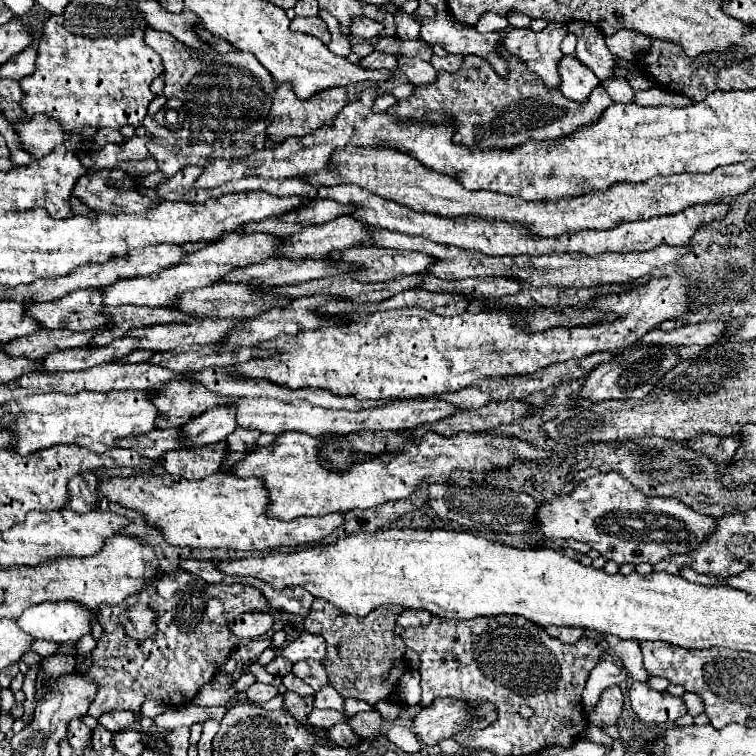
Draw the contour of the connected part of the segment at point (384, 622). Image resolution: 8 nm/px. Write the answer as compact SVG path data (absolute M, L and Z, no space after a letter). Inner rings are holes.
M316 598L310 610L310 616L304 620L304 628L310 634L324 636L326 640L326 656L322 666L328 674L328 684L342 698L358 698L368 704L376 700L388 698L398 684L400 674L406 672L406 644L400 636L392 636L396 626L396 618L404 612L400 606L384 606L368 616L352 616L340 612L340 608L328 604L328 600Z

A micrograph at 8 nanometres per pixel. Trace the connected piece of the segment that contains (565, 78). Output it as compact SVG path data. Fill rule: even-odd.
M574 56L562 58L560 76L560 92L574 102L582 102L584 98L588 98L590 92L600 84L600 80L596 80L596 76L592 76L592 72L588 72L588 68L584 68L584 64L580 64Z

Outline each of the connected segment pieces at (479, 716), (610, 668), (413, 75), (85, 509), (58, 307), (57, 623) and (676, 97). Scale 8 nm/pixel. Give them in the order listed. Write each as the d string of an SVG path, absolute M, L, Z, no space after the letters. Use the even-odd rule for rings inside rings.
M440 698L430 708L424 708L416 718L412 730L416 736L428 744L436 746L444 738L456 736L460 728L488 728L496 722L496 706L470 700L456 700L456 698Z
M600 660L594 670L590 672L590 678L586 682L584 694L582 694L582 704L586 710L592 710L602 694L604 688L608 686L620 685L626 681L628 673L624 668L618 668L614 662L610 660Z
M400 56L398 58L398 68L408 76L408 80L416 86L424 86L424 84L432 84L436 82L438 78L438 72L428 64L424 62L422 58L414 56L414 58L406 58L406 56Z
M84 472L69 483L70 500L67 508L77 513L88 513L92 510L108 512L108 500L98 496L98 478L92 472Z
M96 288L72 292L60 300L50 300L42 304L30 304L26 316L34 318L42 328L56 330L68 328L74 332L98 330L108 324L108 316L100 314L102 296Z
M44 602L26 608L16 624L34 640L76 642L90 632L92 614L98 610L84 610L78 602Z
M652 86L650 90L642 90L636 92L634 102L640 106L690 106L690 102L686 100L688 96L680 96L680 94L672 94L660 86Z

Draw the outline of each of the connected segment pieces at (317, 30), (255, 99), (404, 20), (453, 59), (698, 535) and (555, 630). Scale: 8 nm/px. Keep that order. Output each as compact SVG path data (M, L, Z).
M296 16L296 18L292 20L292 30L294 30L294 32L306 32L306 34L310 34L310 36L316 36L316 38L320 38L324 44L330 42L330 32L328 32L328 28L326 28L326 22L324 22L320 16L316 16L316 18Z
M152 28L146 32L146 44L164 60L164 96L178 96L182 100L182 110L180 130L176 132L169 126L160 125L152 116L144 118L146 134L152 138L147 149L158 162L158 172L142 176L140 184L152 188L184 166L206 166L216 158L244 158L248 152L264 150L274 80L250 52L206 52L202 56L194 56L174 36Z
M398 12L396 16L396 24L398 24L398 38L400 40L418 40L418 32L420 32L420 24L412 18L412 14L404 14Z
M432 56L432 60L430 60L430 64L440 72L440 70L444 70L444 72L456 72L460 66L462 66L462 56L444 56L444 58L438 58L438 56Z
M618 472L596 474L574 482L570 494L558 494L542 502L536 516L536 528L542 536L586 542L616 564L656 564L666 556L694 550L698 540L704 540L714 530L714 518L692 512L674 498L650 498Z
M552 625L545 628L545 630L549 635L554 636L555 638L560 638L564 644L574 644L576 640L580 640L580 638L586 634L586 630L570 626Z

